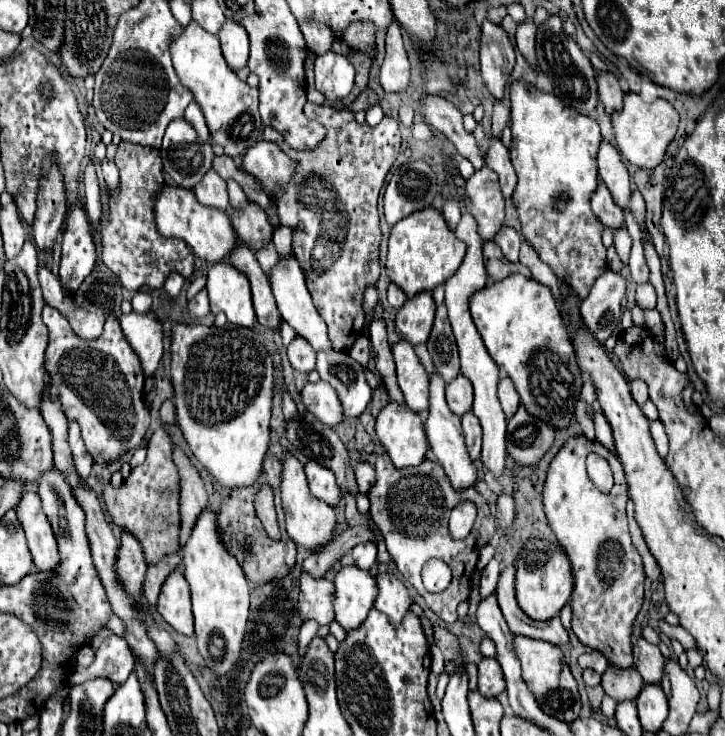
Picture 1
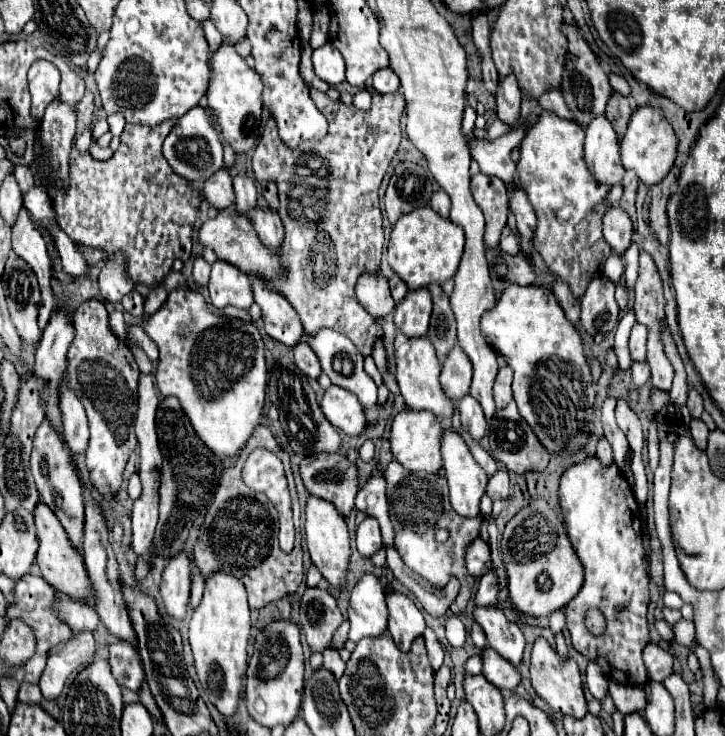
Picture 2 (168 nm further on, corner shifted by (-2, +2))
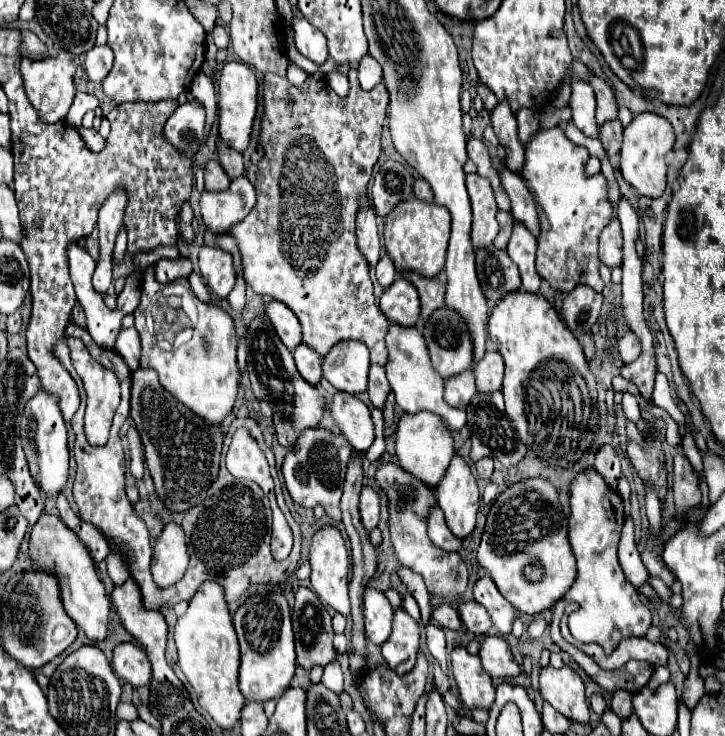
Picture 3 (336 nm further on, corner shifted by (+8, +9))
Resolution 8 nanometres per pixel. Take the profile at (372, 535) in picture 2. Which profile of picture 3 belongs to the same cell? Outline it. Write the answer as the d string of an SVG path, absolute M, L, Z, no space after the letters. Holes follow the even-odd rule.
M364 486L362 488L360 516L362 516L362 524L364 524L364 528L368 532L378 526L378 518L380 518L380 494L372 486Z

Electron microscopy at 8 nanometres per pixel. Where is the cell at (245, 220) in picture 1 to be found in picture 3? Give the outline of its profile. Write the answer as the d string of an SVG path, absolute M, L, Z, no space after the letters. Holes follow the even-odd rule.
M218 140L216 148L218 148L218 160L220 160L222 168L226 170L226 174L230 178L242 176L244 174L244 158L242 158L242 154L238 150L230 148L228 144L224 144L222 140Z

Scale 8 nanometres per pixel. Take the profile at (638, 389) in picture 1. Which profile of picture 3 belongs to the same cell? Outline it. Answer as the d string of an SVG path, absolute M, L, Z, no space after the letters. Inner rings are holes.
M626 332L620 340L618 340L618 352L620 352L620 358L624 364L636 360L636 356L640 354L640 340L634 332Z

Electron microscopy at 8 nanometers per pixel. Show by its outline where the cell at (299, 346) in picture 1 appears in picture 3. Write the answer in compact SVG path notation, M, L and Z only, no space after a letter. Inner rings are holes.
M300 344L294 350L294 360L296 360L300 376L306 382L310 382L312 386L320 384L320 380L322 380L322 358L320 358L320 354L312 352L312 348L308 348L306 344Z

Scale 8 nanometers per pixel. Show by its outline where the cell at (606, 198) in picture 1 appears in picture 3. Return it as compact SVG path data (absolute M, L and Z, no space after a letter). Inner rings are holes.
M612 218L608 228L604 228L604 232L600 234L600 260L602 264L606 264L608 268L616 268L622 266L622 228L618 218Z

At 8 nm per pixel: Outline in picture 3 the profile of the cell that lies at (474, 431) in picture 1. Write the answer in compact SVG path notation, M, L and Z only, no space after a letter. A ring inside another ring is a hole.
M464 370L446 380L446 400L454 408L466 408L474 394L476 394L476 384L472 370Z

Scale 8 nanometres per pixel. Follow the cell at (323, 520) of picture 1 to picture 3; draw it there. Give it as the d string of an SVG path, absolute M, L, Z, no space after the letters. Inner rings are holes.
M332 526L322 528L314 534L312 546L310 546L310 564L312 564L312 590L318 594L318 598L332 606L336 612L340 612L344 618L350 616L350 598L348 598L348 572L350 572L350 560L346 544L340 536L340 532Z

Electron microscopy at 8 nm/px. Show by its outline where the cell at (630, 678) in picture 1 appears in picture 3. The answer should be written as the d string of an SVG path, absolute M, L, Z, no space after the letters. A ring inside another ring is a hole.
M614 692L614 698L612 698L612 710L622 718L630 718L634 714L634 708L632 708L632 694L630 692Z

